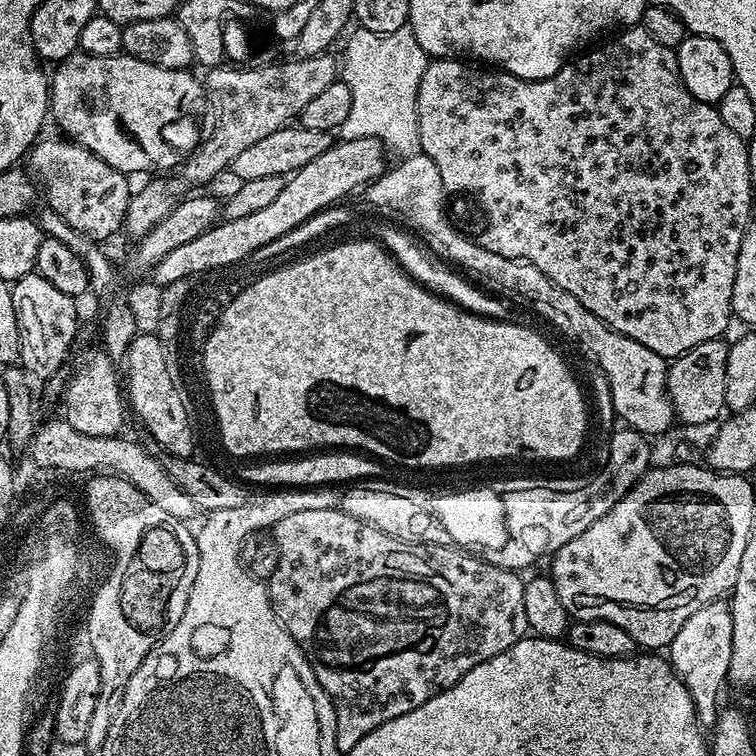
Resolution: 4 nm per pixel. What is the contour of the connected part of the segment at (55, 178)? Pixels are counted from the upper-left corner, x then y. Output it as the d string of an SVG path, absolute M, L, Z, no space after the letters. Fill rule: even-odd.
M37 139L32 145L26 164L31 175L38 181L47 207L54 210L61 218L66 218L74 230L89 236L97 242L104 242L107 236L125 227L127 206L130 203L133 189L128 189L129 177L114 170L114 166L104 164L90 150L80 144L73 144L71 139L60 140ZM40 179L40 180L39 180ZM44 187L44 188L43 188Z

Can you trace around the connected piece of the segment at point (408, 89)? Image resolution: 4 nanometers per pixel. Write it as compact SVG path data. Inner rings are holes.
M405 26L390 34L374 34L370 30L357 27L356 32L349 31L348 45L342 56L342 79L350 86L352 102L350 114L346 122L338 130L343 139L376 138L380 139L389 153L397 152L397 157L403 158L420 152L420 135L418 134L418 114L416 99L418 86L422 82L422 74L428 68L430 58L418 46L418 38L414 38L412 29Z

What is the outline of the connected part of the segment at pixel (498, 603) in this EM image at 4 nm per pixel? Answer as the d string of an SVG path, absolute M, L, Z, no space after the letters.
M339 507L287 515L282 521L273 525L270 531L278 546L278 570L274 570L274 574L266 581L268 597L274 606L274 614L298 642L318 682L327 690L333 701L339 702L336 704L336 745L342 754L354 750L354 746L358 746L358 742L362 742L362 738L366 738L370 730L402 714L410 714L410 710L422 706L442 690L454 686L458 678L474 670L478 662L486 662L486 658L494 658L494 654L502 650L510 650L514 642L523 640L529 635L530 629L526 622L526 609L522 598L524 580L521 573L492 565L491 562L481 559L471 551L461 550L456 546L430 543L407 544L406 541L400 541L398 538L390 538L390 534L382 534L382 530L358 518L350 518L350 514L346 514Z

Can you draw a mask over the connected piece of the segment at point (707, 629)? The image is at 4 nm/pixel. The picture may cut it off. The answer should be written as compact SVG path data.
M723 599L711 600L706 606L694 610L694 614L682 622L682 630L674 634L672 643L666 649L666 659L676 672L676 677L686 686L701 725L715 725L718 715L716 699L720 691L726 688L731 653L732 610Z

